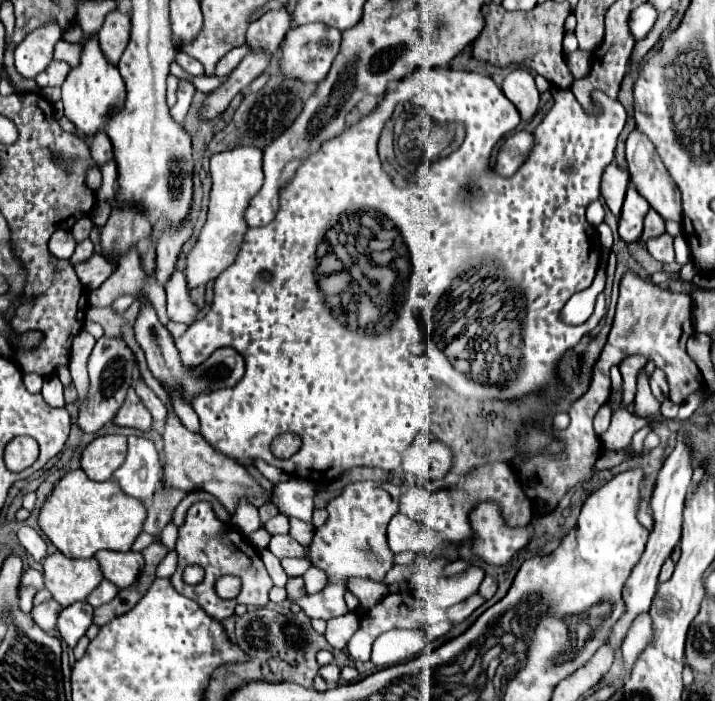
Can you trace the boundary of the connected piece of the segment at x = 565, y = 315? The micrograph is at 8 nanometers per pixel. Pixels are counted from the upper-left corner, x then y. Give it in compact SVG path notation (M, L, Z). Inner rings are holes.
M598 269L594 283L588 289L578 291L578 293L574 293L568 299L568 303L564 305L564 309L560 313L560 319L564 323L568 323L568 325L580 325L580 323L584 323L592 315L596 297L598 297L598 293L602 293L604 283L606 283L606 271Z

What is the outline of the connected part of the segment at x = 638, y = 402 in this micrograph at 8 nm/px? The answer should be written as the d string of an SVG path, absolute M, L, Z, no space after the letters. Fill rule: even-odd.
M644 371L638 373L638 393L636 393L636 399L634 399L634 407L636 407L636 413L640 417L642 415L654 415L654 413L660 411L660 401L652 395L648 379L644 377Z

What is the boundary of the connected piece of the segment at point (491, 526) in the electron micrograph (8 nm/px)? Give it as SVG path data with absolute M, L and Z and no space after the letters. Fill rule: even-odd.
M480 503L470 513L474 529L474 551L486 563L506 565L532 537L532 527L508 527L494 503Z

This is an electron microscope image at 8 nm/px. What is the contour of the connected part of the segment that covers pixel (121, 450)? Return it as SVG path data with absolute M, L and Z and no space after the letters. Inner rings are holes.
M124 435L96 437L82 453L82 469L94 481L112 479L112 473L122 465L128 441Z

